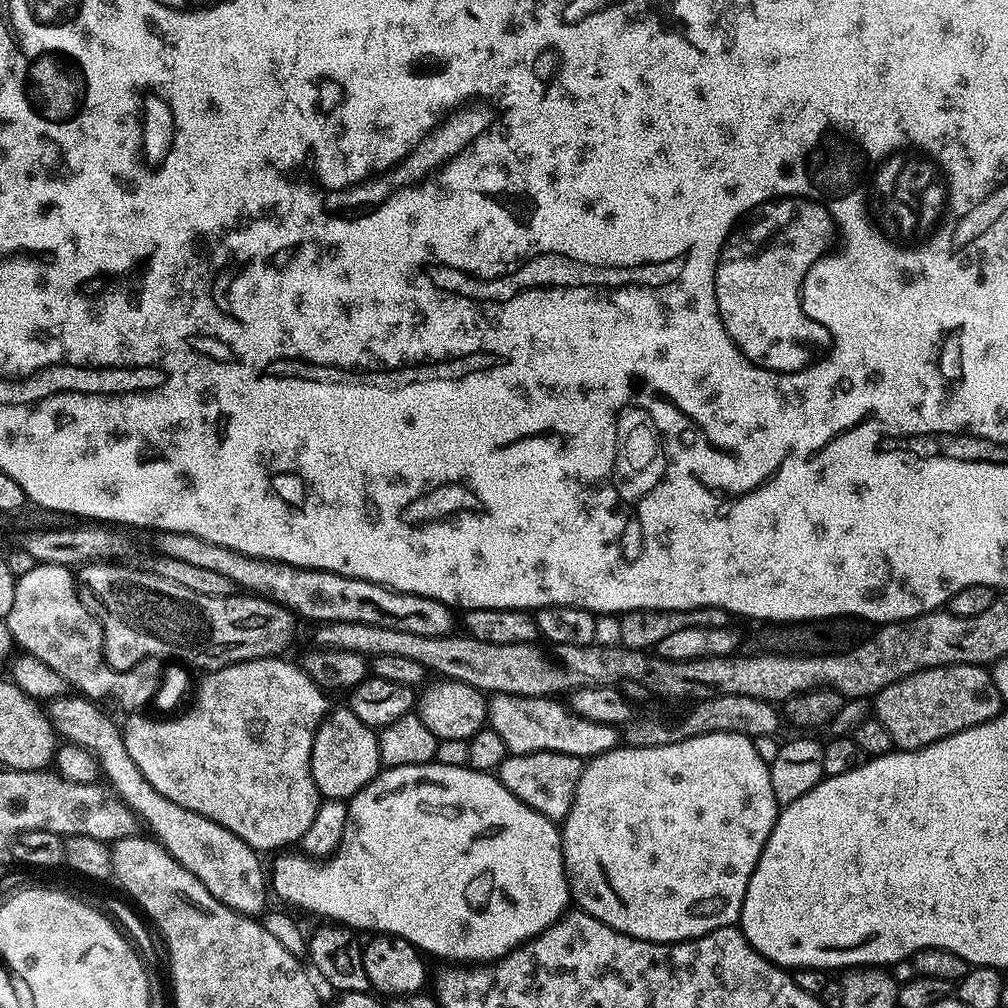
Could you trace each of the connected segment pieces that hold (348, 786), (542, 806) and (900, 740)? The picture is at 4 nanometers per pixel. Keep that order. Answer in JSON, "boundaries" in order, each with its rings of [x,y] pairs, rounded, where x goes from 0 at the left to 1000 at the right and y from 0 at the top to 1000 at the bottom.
{"boundaries":[[[[344,700],[330,701],[326,705],[315,720],[310,741],[310,771],[313,777],[313,783],[316,784],[321,794],[344,796],[379,765],[377,745],[375,744],[376,735],[374,723],[363,720],[363,716],[359,716],[359,712],[355,712],[355,708],[351,708]]],[[[527,746],[526,748],[505,748],[496,757],[494,772],[510,792],[526,800],[544,813],[559,815],[569,794],[569,784],[577,768],[580,755],[574,750],[553,746]]],[[[971,659],[920,663],[879,681],[867,691],[867,712],[879,722],[886,739],[898,746],[918,742],[942,728],[970,720],[993,704],[994,695],[981,664]]]]}

